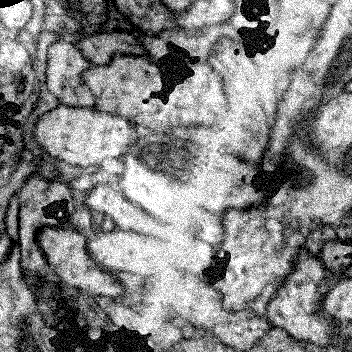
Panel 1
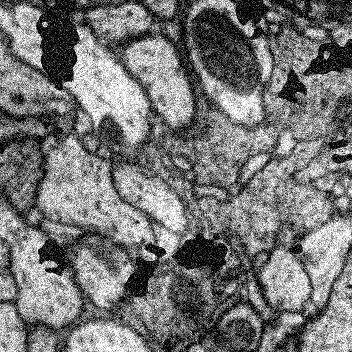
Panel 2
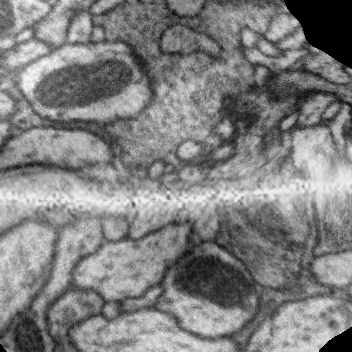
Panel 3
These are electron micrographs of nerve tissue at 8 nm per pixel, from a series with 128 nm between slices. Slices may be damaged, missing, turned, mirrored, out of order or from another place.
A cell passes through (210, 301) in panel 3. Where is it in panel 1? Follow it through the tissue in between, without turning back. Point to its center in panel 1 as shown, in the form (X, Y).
(143, 10)

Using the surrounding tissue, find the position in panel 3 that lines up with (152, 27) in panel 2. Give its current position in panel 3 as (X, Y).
(34, 125)

